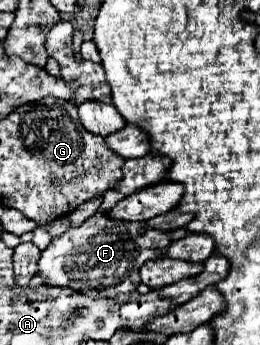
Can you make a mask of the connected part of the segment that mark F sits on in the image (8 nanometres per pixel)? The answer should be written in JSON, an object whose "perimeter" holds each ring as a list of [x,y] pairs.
{"perimeter":[[[97,212],[79,228],[69,228],[43,250],[39,274],[45,276],[51,286],[69,286],[91,298],[113,298],[137,290],[141,284],[139,268],[147,260],[159,260],[169,244],[169,234],[147,226],[147,222],[117,222],[109,220],[107,212]]]}

